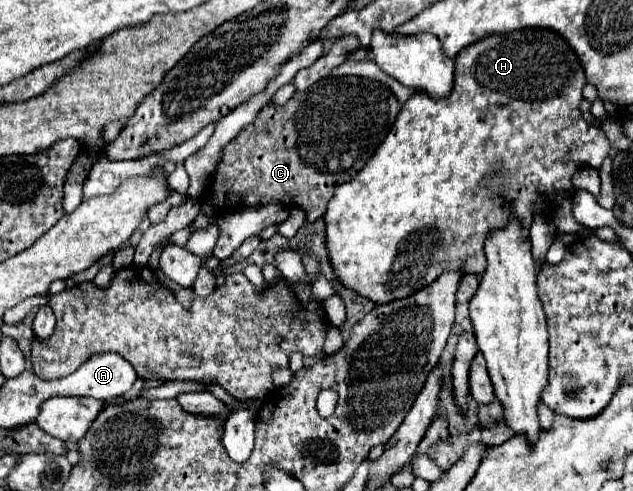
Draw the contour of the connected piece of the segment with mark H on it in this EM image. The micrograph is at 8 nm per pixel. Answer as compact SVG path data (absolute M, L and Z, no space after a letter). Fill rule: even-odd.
M520 29L516 33L508 33L500 37L484 37L484 41L476 41L476 45L468 45L464 53L458 53L454 63L456 63L456 73L454 73L452 93L444 99L434 99L426 91L414 93L402 105L400 117L396 117L396 125L392 125L380 149L376 149L372 159L368 159L368 165L352 181L340 185L340 189L336 189L332 201L328 203L328 211L324 219L326 219L326 241L328 241L328 253L330 253L332 267L338 279L346 287L356 289L360 295L372 299L374 303L390 303L390 301L414 295L420 289L428 287L432 281L436 281L446 271L462 271L464 275L476 273L478 279L482 281L484 271L486 271L484 243L486 243L486 237L490 237L490 231L506 227L508 221L516 217L522 229L528 233L536 215L550 217L558 211L558 207L564 201L572 199L572 195L576 193L576 187L572 185L572 175L584 167L600 169L602 161L608 157L608 151L612 147L602 129L594 129L582 119L582 111L580 111L580 103L584 101L582 89L588 81L568 41L560 37L558 33L554 33L552 29L548 31L546 29L524 29L524 31ZM488 179L496 181L496 187L498 187L496 193L478 195L476 187L482 187L484 183L488 183Z

